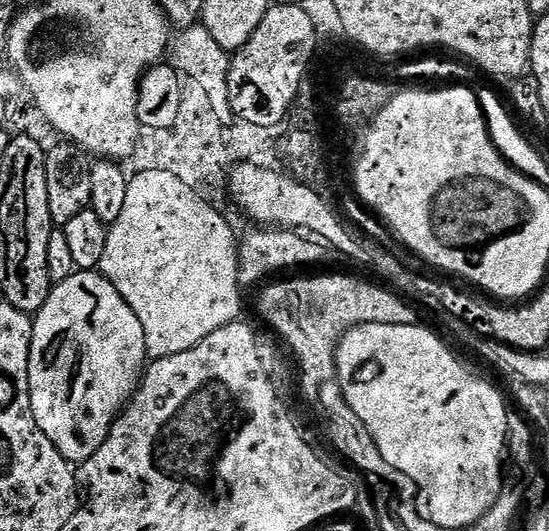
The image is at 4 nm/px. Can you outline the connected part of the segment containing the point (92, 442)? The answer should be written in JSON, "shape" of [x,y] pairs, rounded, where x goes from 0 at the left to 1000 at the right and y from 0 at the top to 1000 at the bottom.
{"shape":[[[144,508],[126,527],[98,533],[89,565],[56,608],[53,731],[60,783],[89,829],[131,874],[149,874],[184,844],[209,789],[246,748],[270,687],[264,623],[213,542],[173,508]]]}

